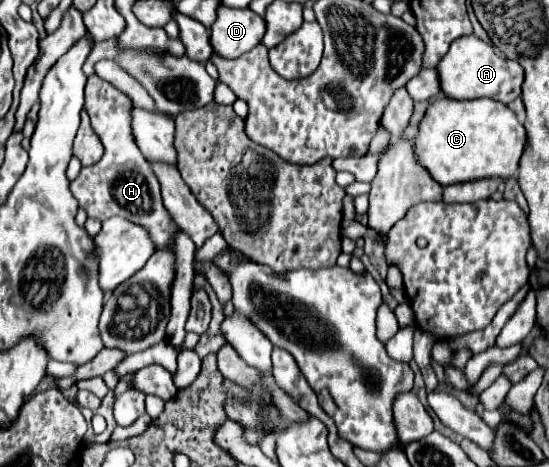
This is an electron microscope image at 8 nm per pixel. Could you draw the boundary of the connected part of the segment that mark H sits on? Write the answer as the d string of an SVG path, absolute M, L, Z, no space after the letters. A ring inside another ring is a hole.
M89 77L87 87L84 90L85 111L90 117L91 126L105 147L105 155L101 161L97 161L91 167L83 167L79 177L71 181L71 193L79 201L79 207L83 207L89 217L105 221L113 215L121 215L125 219L131 219L133 223L139 223L147 227L151 239L155 241L157 249L163 249L169 245L171 239L175 239L175 281L171 285L171 319L167 325L167 339L173 347L181 347L183 339L187 335L185 321L191 311L191 291L193 291L193 259L195 259L195 245L191 243L189 235L185 235L179 227L175 227L175 221L163 207L161 189L155 179L155 173L151 171L149 161L143 157L139 147L135 145L133 133L131 133L131 99L117 91L111 83L103 81L101 77ZM115 115L121 115L119 119Z

